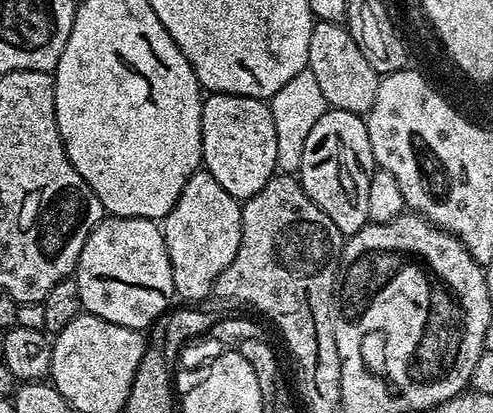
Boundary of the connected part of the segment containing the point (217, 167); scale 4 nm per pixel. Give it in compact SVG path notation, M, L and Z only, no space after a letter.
M214 93L203 98L204 106L202 107L202 158L203 168L230 195L237 201L243 203L248 198L258 195L262 187L277 172L278 166L278 131L274 131L274 119L272 111L267 100L259 101L253 97L243 97L242 95L230 95L229 93Z

